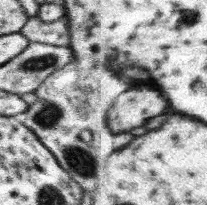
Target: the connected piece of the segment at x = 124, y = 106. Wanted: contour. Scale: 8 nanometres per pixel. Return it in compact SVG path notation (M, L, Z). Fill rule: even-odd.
M128 90L118 98L116 106L110 110L112 132L130 132L146 124L146 120L164 114L166 108L168 100L158 90Z

